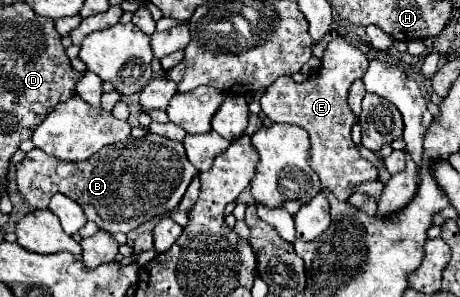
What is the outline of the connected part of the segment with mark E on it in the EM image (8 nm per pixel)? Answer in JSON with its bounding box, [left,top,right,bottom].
[260,38,378,202]

